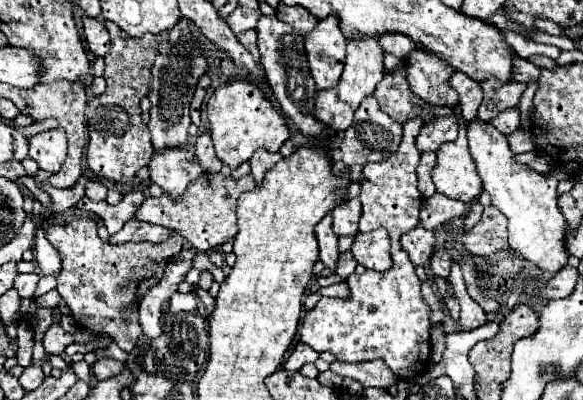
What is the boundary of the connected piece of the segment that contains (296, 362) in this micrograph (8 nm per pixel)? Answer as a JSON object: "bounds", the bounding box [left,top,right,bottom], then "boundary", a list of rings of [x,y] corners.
{"bounds":[284,342,318,370],"boundary":[[[296,342],[292,354],[288,356],[288,360],[284,362],[284,368],[286,370],[300,370],[304,364],[308,362],[316,362],[318,360],[318,352],[312,350],[308,344],[302,344],[302,342]]]}

